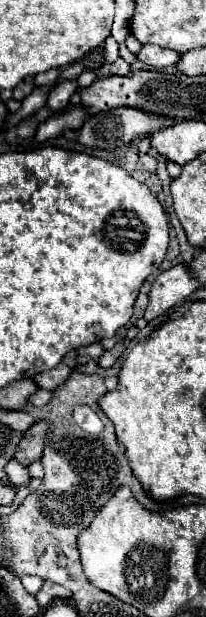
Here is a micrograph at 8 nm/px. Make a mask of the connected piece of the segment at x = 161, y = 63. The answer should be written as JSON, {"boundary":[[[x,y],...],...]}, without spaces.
{"boundary":[[[143,45],[143,49],[139,51],[137,57],[139,57],[145,65],[155,67],[155,69],[161,69],[161,67],[169,67],[169,65],[179,63],[181,53],[175,53],[175,51],[171,51],[171,49],[161,49],[161,47],[157,47],[157,45]]]}

